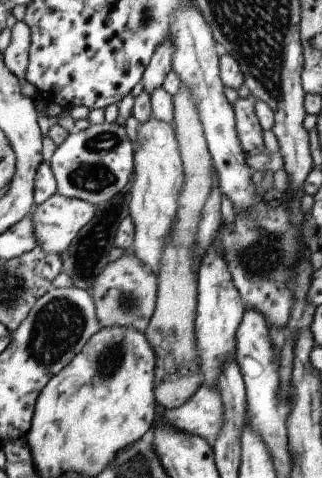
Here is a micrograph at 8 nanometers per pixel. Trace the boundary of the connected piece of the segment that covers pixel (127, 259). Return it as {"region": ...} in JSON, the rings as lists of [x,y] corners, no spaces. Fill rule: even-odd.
{"region":[[[127,251],[102,268],[88,293],[92,297],[95,317],[101,328],[121,326],[143,334],[154,310],[156,275],[146,270],[135,254]]]}

